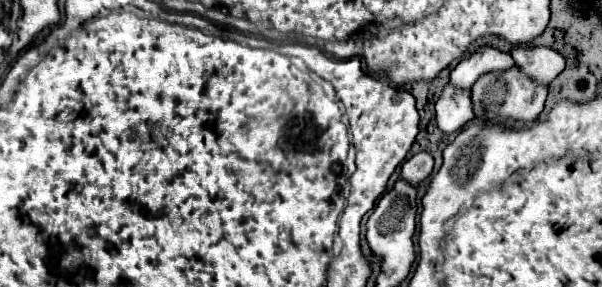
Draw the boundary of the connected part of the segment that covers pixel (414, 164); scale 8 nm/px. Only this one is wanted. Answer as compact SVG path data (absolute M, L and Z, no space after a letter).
M418 152L414 154L410 160L406 160L402 164L402 174L400 178L412 186L420 186L424 180L430 178L432 174L432 166L434 166L434 160L428 152Z

